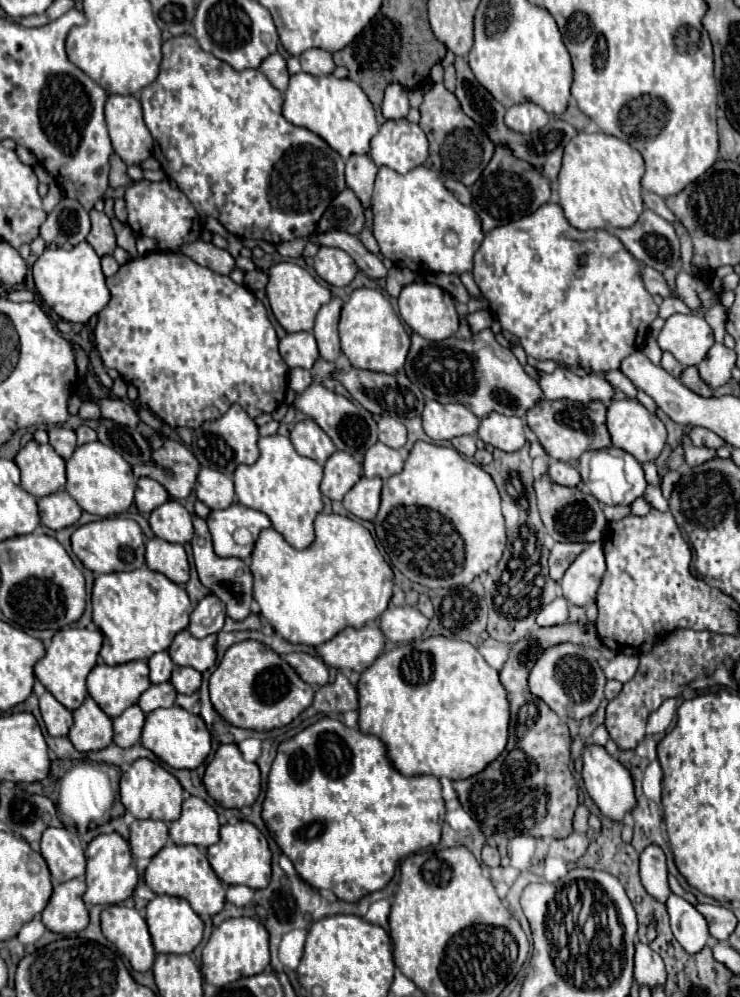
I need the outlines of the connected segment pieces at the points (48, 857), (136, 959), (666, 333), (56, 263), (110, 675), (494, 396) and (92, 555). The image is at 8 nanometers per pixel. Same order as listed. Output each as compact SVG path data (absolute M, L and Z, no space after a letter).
M45 828L41 856L49 866L51 878L57 882L67 882L85 874L83 848L77 836L65 828Z
M109 906L101 912L103 936L129 960L135 972L147 972L153 966L155 950L145 918L127 906Z
M695 314L669 316L657 342L663 352L671 352L683 366L697 366L715 344L711 326Z
M81 242L71 250L47 246L33 264L33 280L37 292L63 320L85 324L109 302L109 290L105 286L105 276L101 272L99 260L101 258L95 254L95 250L87 242Z
M127 662L119 666L97 664L87 676L87 690L91 698L115 718L129 706L137 704L139 696L151 686L147 662Z
M489 328L469 340L451 336L439 342L421 338L413 332L405 362L405 374L413 384L419 384L419 390L425 398L437 400L441 404L459 402L477 418L483 418L489 412L523 418L525 412L533 408L543 396L539 382L523 370L509 348L497 342L495 334Z
M105 518L95 520L85 526L79 526L71 534L73 554L95 574L119 572L119 570L137 570L145 566L145 542L139 524L131 518Z

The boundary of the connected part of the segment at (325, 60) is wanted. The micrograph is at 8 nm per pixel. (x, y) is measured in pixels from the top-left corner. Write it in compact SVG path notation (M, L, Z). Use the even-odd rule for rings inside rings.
M319 48L307 50L305 54L299 56L299 60L301 60L303 72L313 74L313 76L327 76L327 74L331 74L335 70L333 56L327 50L319 50Z

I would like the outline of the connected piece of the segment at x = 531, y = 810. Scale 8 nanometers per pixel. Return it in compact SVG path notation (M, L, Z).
M573 622L553 628L537 628L533 634L515 642L499 672L511 706L507 748L481 774L453 782L463 810L471 814L485 836L505 834L507 838L513 838L525 834L535 838L567 838L573 832L573 814L579 804L579 796L571 774L569 728L561 716L557 716L547 704L535 700L527 688L527 676L535 660L545 648L561 642L581 644L593 650L601 646L601 640L593 630L583 632L581 626Z

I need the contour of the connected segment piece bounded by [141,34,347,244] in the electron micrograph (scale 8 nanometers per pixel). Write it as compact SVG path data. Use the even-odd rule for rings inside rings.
M191 34L175 36L175 38L169 38L167 42L163 42L163 60L161 60L161 66L159 66L159 76L149 86L145 86L141 90L141 106L143 106L145 124L147 124L153 140L155 140L153 156L161 164L161 170L165 170L165 174L191 200L191 204L195 206L195 210L201 216L217 218L231 234L235 234L239 238L245 238L245 240L253 238L253 240L265 240L269 244L279 244L279 242L311 236L315 232L315 226L317 226L321 214L329 206L329 202L347 186L345 176L343 176L345 160L323 138L319 138L317 134L313 134L307 128L299 128L299 126L285 120L285 116L281 112L283 94L263 76L261 70L251 70L251 68L241 70L241 72L233 70L227 62L211 56L211 52L203 52L203 48L199 48L197 40Z

